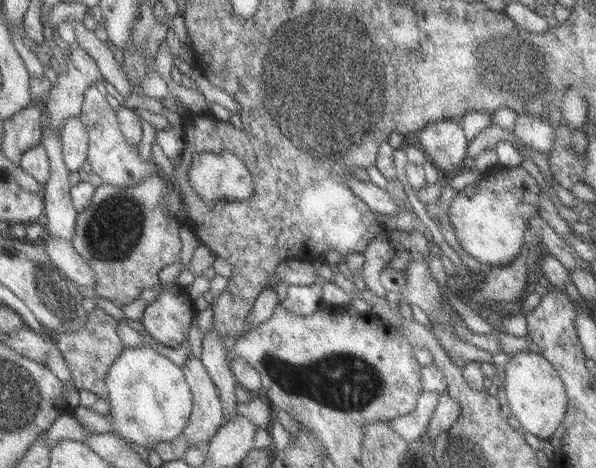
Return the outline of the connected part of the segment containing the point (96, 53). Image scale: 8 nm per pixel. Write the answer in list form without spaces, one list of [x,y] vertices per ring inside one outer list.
[[[67,18],[69,25],[75,31],[76,44],[85,50],[89,57],[93,59],[101,74],[101,80],[107,81],[113,89],[121,95],[127,97],[130,94],[130,85],[127,81],[126,75],[119,63],[119,56],[107,44],[107,42],[100,41],[95,37],[93,32],[83,26],[81,21],[71,20]]]

